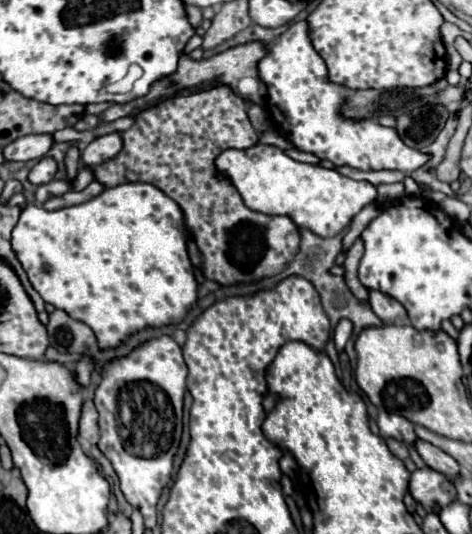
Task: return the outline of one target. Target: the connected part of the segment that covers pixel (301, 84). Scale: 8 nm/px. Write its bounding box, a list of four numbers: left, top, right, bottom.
[259,21,431,173]

